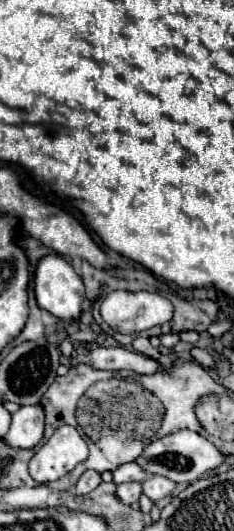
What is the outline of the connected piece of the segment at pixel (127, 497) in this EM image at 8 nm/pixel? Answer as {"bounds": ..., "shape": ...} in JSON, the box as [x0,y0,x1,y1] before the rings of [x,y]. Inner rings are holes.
{"bounds":[116,482,142,504],"shape":[[[128,482],[128,484],[120,484],[116,488],[116,496],[124,502],[124,504],[136,504],[142,496],[142,482]]]}

